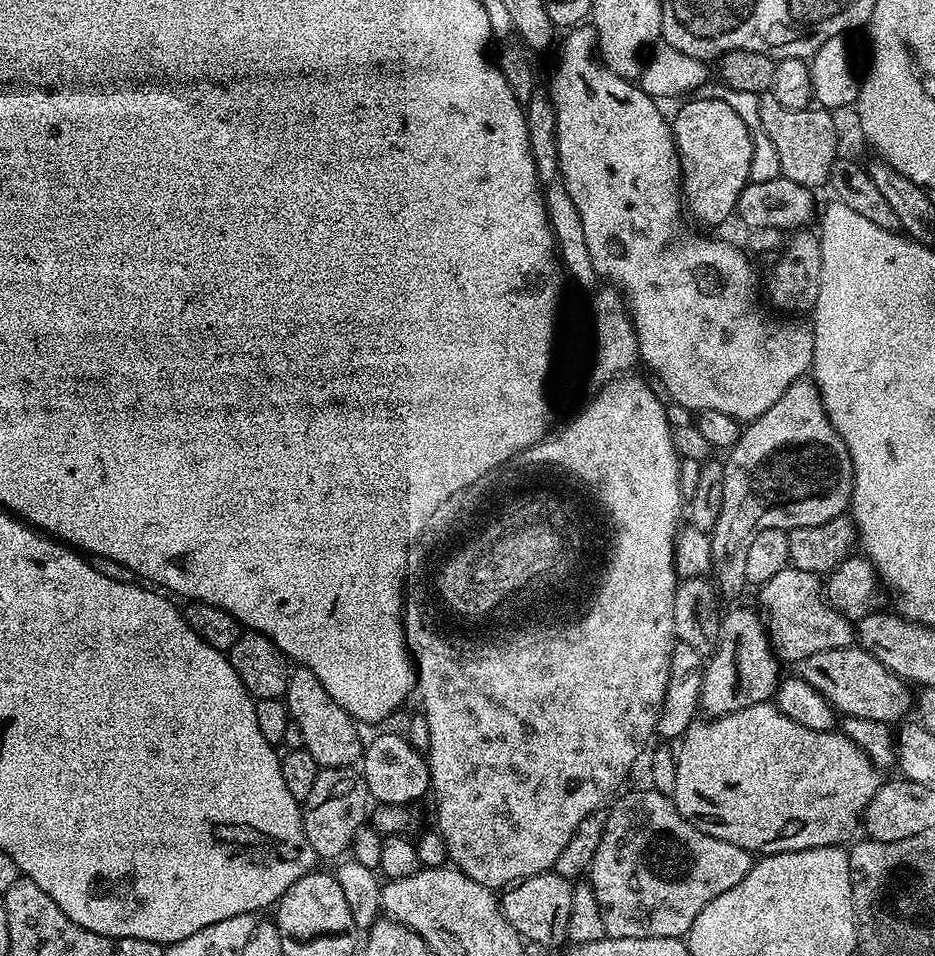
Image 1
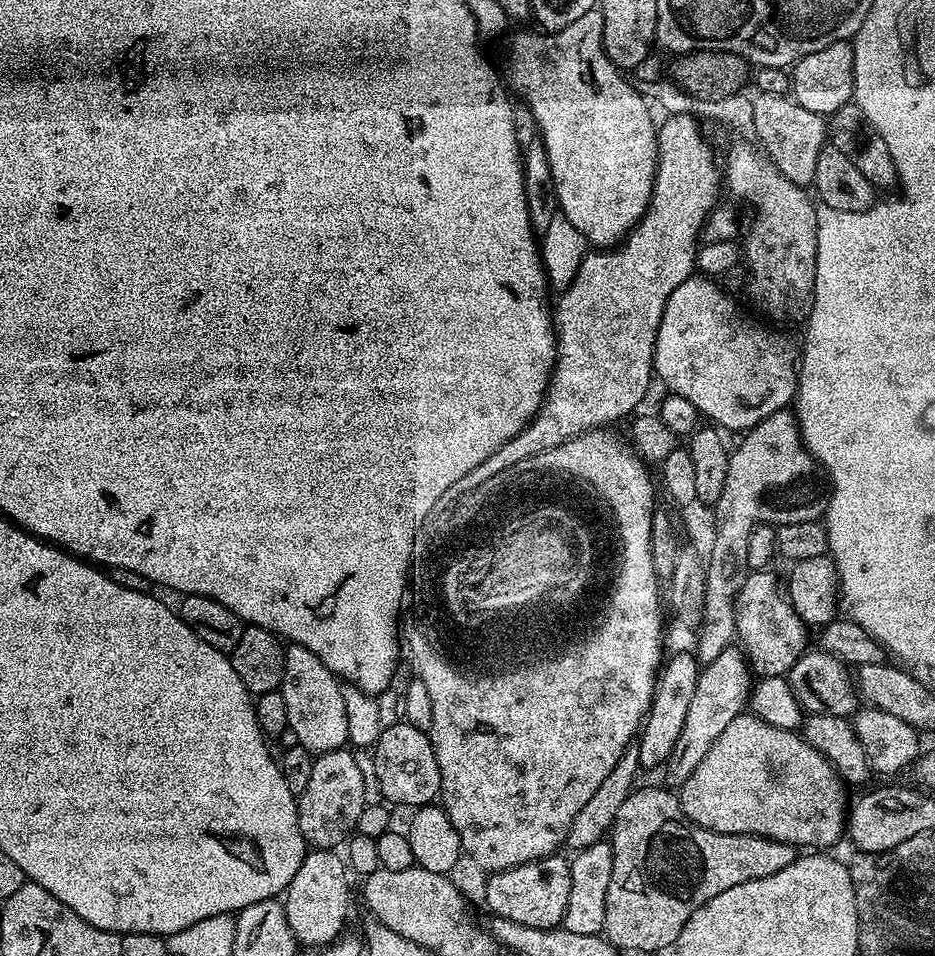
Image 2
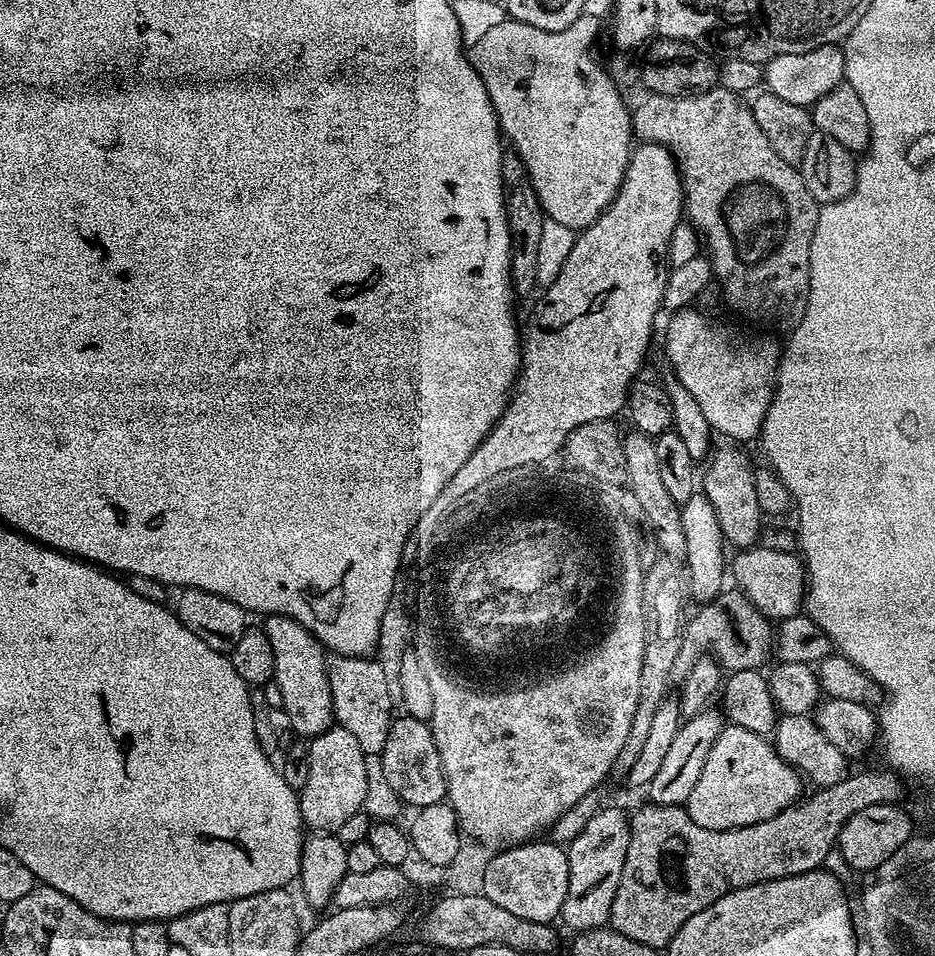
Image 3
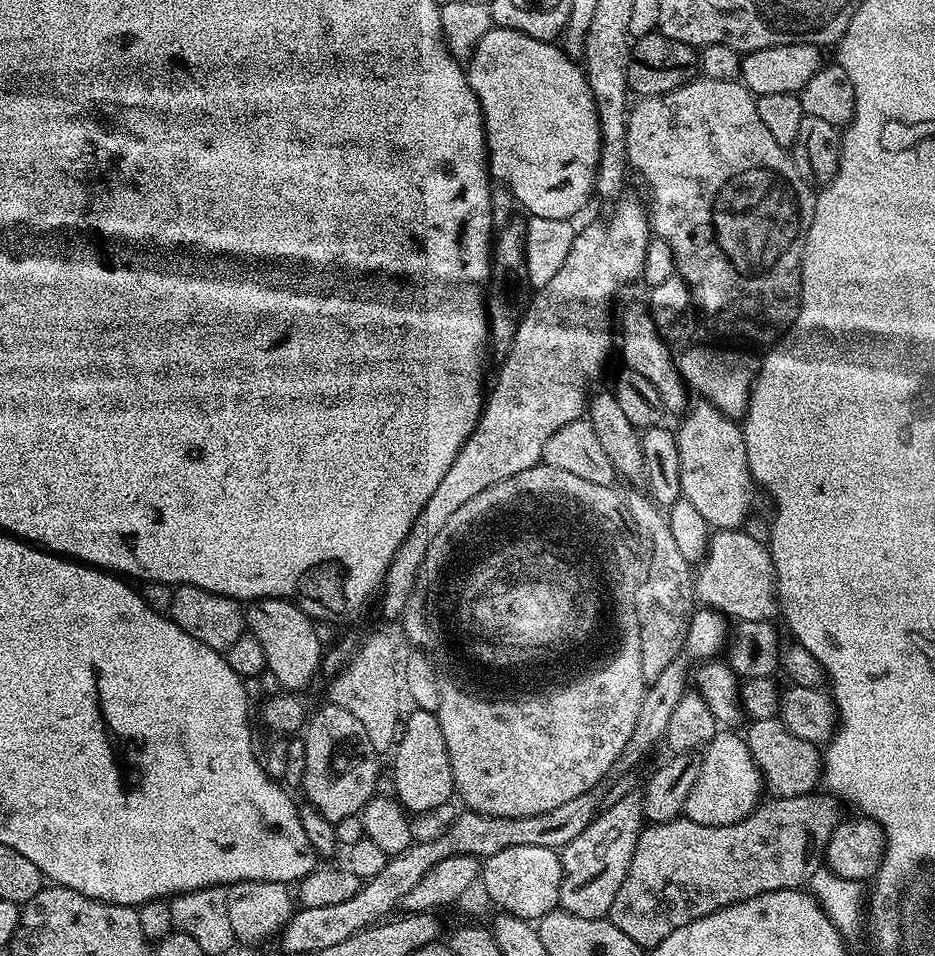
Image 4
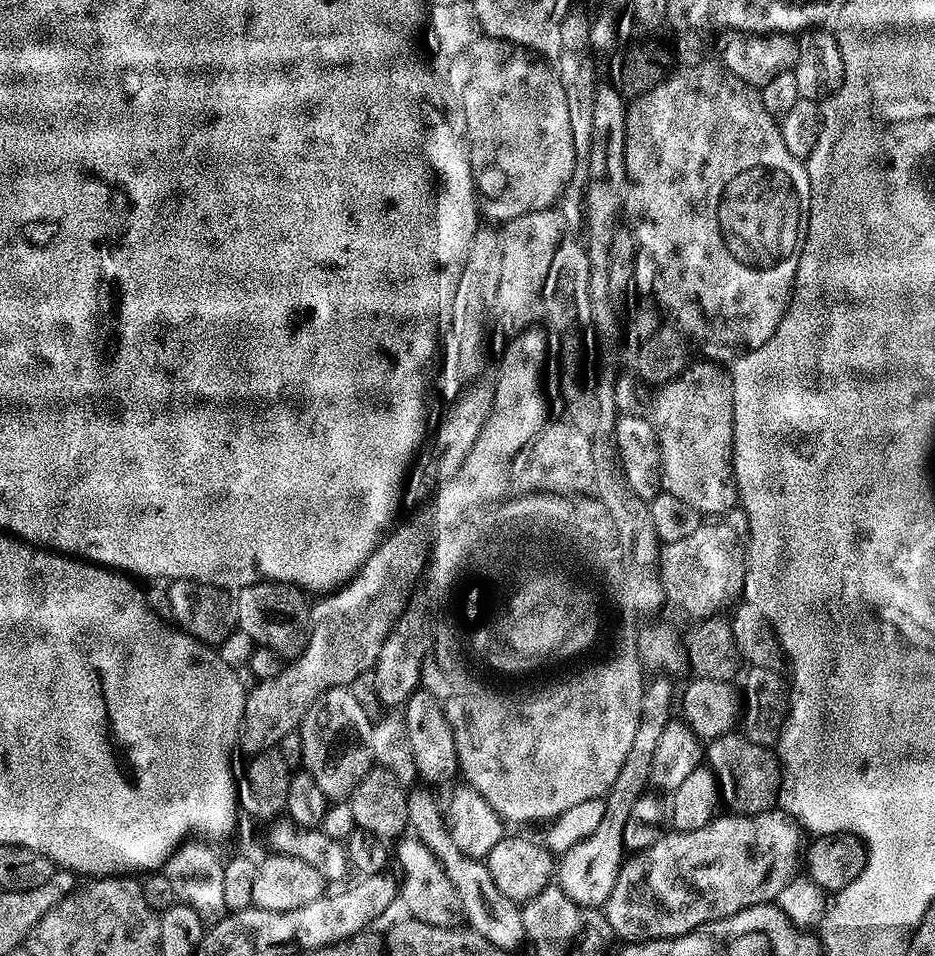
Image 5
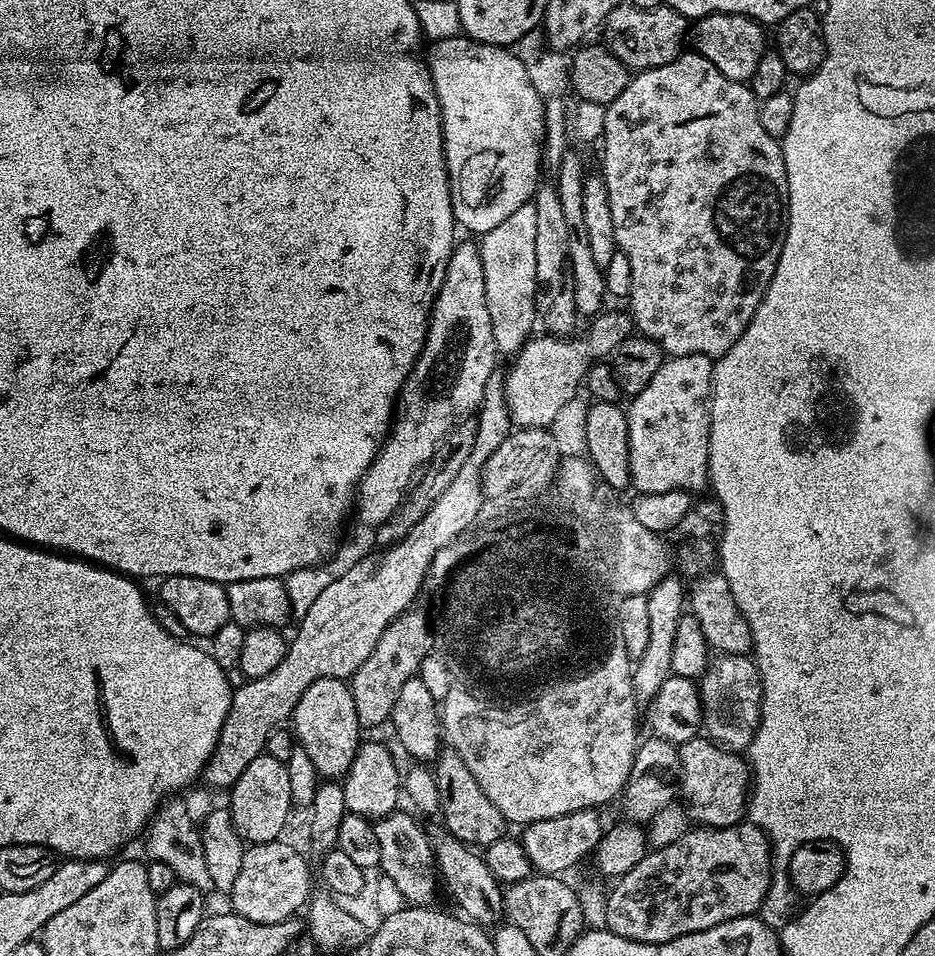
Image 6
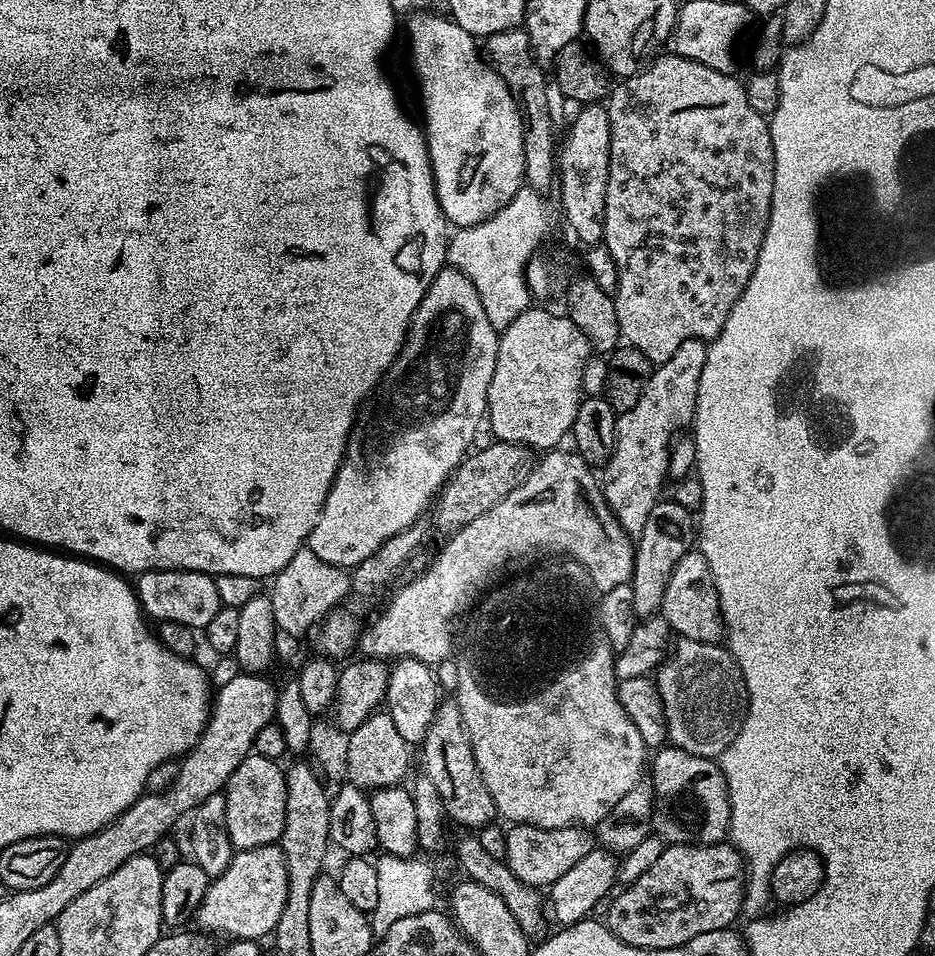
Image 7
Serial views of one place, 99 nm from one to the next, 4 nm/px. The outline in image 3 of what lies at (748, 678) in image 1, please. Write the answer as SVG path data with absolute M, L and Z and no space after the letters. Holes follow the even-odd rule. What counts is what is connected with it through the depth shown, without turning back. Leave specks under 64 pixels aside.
M709 706L698 714L687 717L677 730L674 742L671 743L670 750L667 751L666 758L658 769L658 774L655 774L653 780L647 784L647 799L651 803L662 806L687 805L694 785L702 775L702 766L706 766L706 754L710 754L710 746L714 746L718 734L725 726L725 717L721 709L716 706Z

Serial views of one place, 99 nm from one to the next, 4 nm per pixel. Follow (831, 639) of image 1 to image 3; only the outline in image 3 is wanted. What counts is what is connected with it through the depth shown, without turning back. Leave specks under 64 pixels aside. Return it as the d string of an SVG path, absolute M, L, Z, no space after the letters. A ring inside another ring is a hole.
M738 588L723 589L716 599L701 605L684 629L682 646L672 671L673 679L682 682L688 676L690 668L704 652L709 652L729 673L738 670L761 669L774 652L774 628L768 620L748 600Z

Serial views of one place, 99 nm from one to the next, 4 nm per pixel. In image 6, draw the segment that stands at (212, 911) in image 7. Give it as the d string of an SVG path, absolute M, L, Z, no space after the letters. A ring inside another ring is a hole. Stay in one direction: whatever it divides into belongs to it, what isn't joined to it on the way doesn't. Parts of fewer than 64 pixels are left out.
M281 838L245 847L242 870L238 870L238 878L234 880L230 893L231 911L237 912L242 918L248 918L250 922L273 924L293 919L297 915L296 911L299 908L301 911L308 904L314 888L312 868L305 853L287 844L286 840Z

